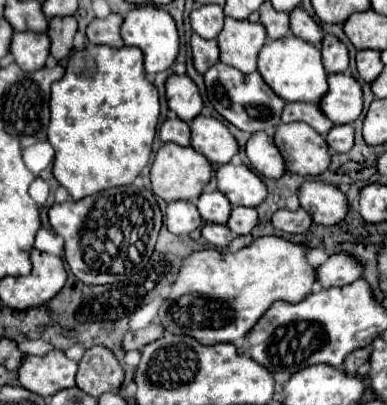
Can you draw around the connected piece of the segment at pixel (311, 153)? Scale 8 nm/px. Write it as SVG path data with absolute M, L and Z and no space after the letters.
M281 123L275 131L275 145L285 159L287 171L303 177L317 177L331 163L329 145L307 123Z

